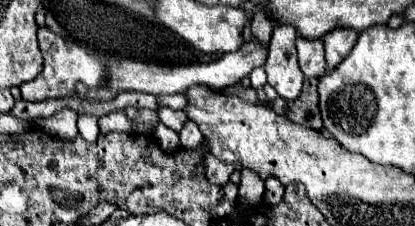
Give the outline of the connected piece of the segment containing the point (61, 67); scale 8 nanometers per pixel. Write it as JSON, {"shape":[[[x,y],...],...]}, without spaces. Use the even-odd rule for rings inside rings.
{"shape":[[[37,28],[37,40],[39,40],[39,50],[43,54],[43,68],[39,72],[39,76],[35,80],[23,82],[19,86],[23,100],[27,102],[41,102],[41,100],[49,100],[49,98],[65,98],[71,96],[75,90],[75,84],[81,80],[87,84],[87,88],[97,88],[105,78],[107,78],[107,70],[105,64],[99,56],[93,56],[89,52],[85,52],[81,46],[77,44],[69,44],[65,42],[59,34],[51,32],[49,28]]]}

